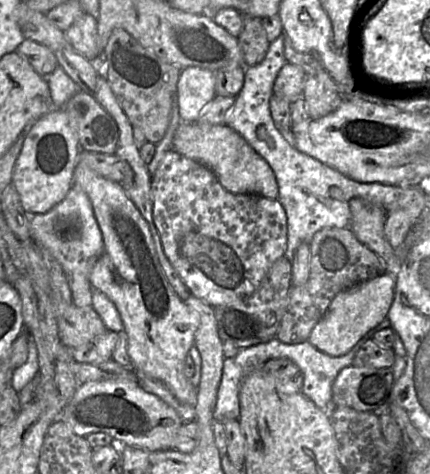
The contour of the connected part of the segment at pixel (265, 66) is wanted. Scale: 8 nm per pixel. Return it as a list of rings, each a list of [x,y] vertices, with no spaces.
[[[279,36],[273,41],[264,59],[257,65],[245,69],[244,84],[235,97],[231,110],[226,114],[224,124],[238,132],[247,143],[262,157],[272,168],[278,184],[278,200],[285,209],[287,216],[287,247],[284,256],[293,260],[300,244],[310,243],[314,234],[325,227],[345,228],[351,223],[350,201],[354,198],[363,198],[382,207],[387,212],[397,210],[397,201],[403,194],[399,186],[381,183],[362,183],[347,177],[341,172],[323,164],[315,158],[298,151],[292,141],[285,138],[276,127],[270,113],[270,98],[273,95],[273,86],[281,68],[287,63],[284,55],[284,37]]]

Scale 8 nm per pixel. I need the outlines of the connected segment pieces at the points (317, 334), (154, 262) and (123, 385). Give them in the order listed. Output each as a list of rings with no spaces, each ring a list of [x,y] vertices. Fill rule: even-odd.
[[[385,272],[339,292],[314,326],[307,341],[330,356],[346,354],[362,336],[387,317],[394,298],[395,278]]]
[[[80,158],[74,169],[73,185],[77,185],[88,195],[104,243],[103,253],[91,270],[89,282],[93,289],[105,294],[115,304],[120,314],[123,332],[127,335],[127,353],[132,369],[139,369],[149,377],[162,381],[179,401],[195,406],[197,386],[193,385],[190,378],[184,375],[183,367],[189,350],[195,344],[199,316],[170,285],[158,261],[148,223],[120,183],[99,175]]]
[[[100,380],[80,384],[59,419],[77,436],[87,437],[102,432],[110,435],[113,441],[147,451],[173,449],[173,440],[184,424],[173,407],[145,391],[137,380]]]

